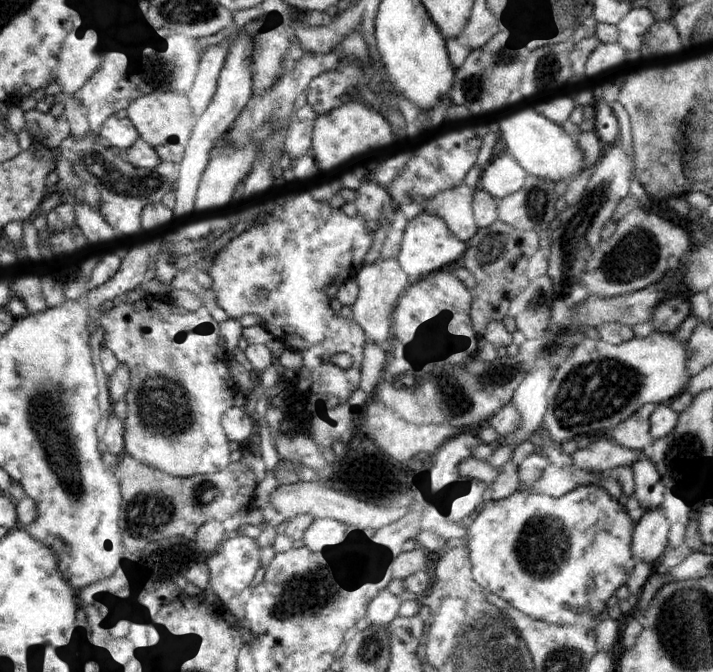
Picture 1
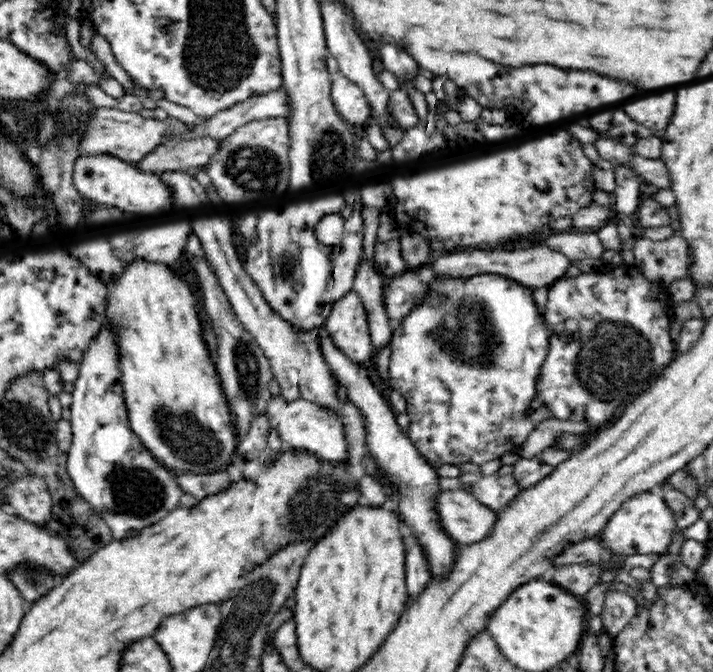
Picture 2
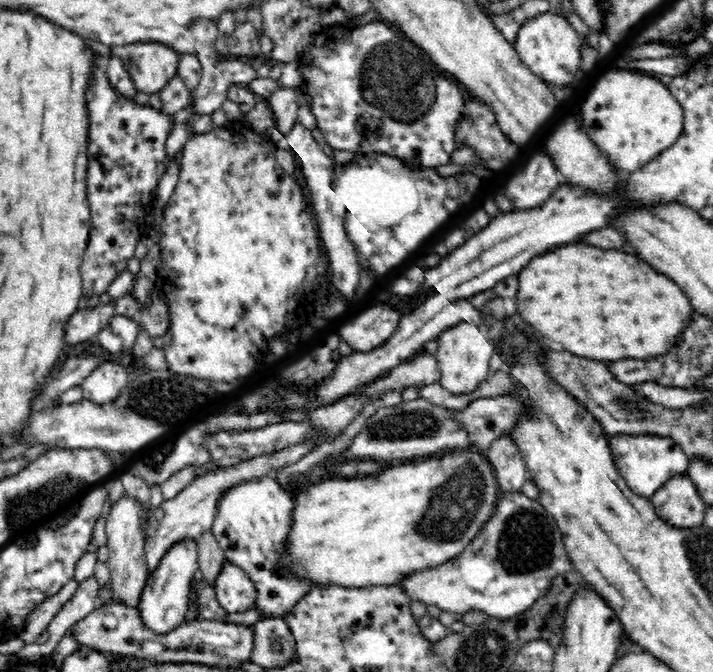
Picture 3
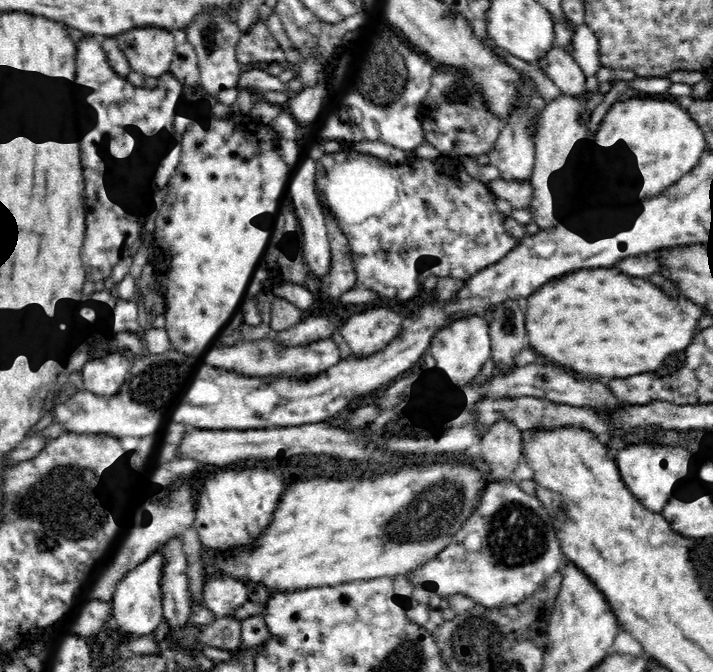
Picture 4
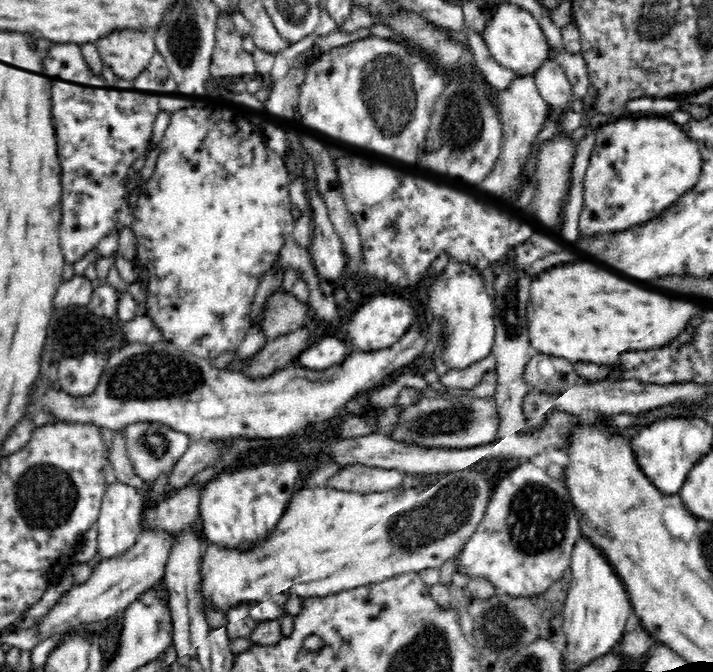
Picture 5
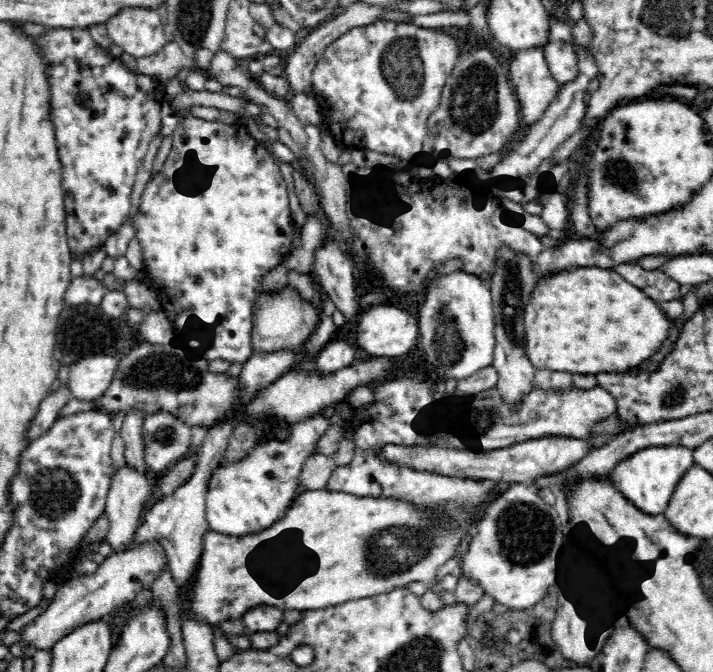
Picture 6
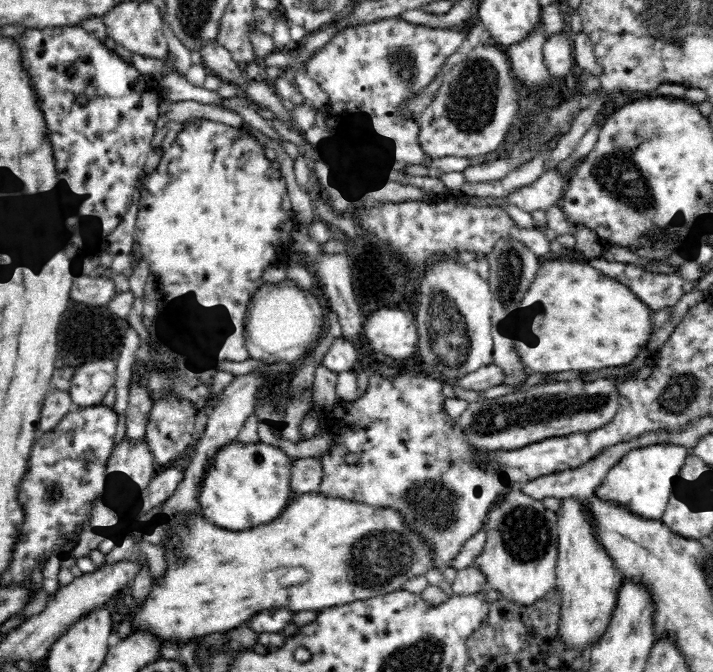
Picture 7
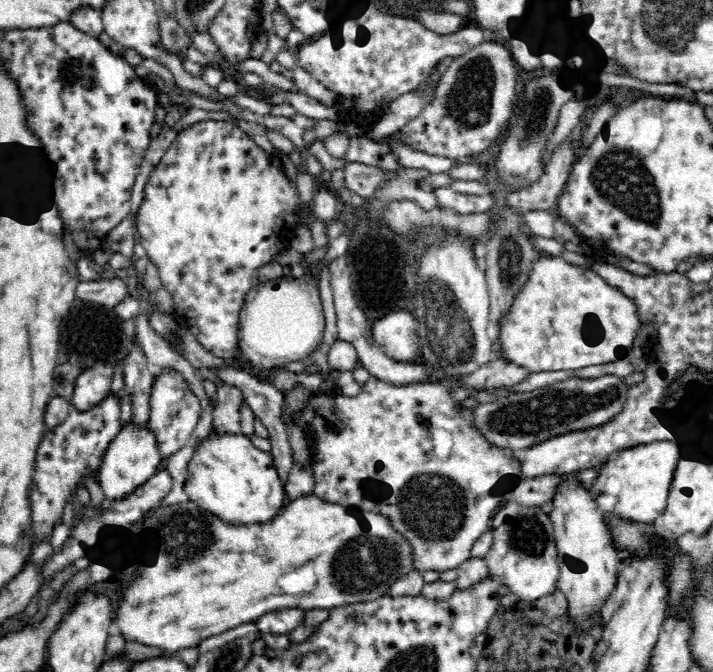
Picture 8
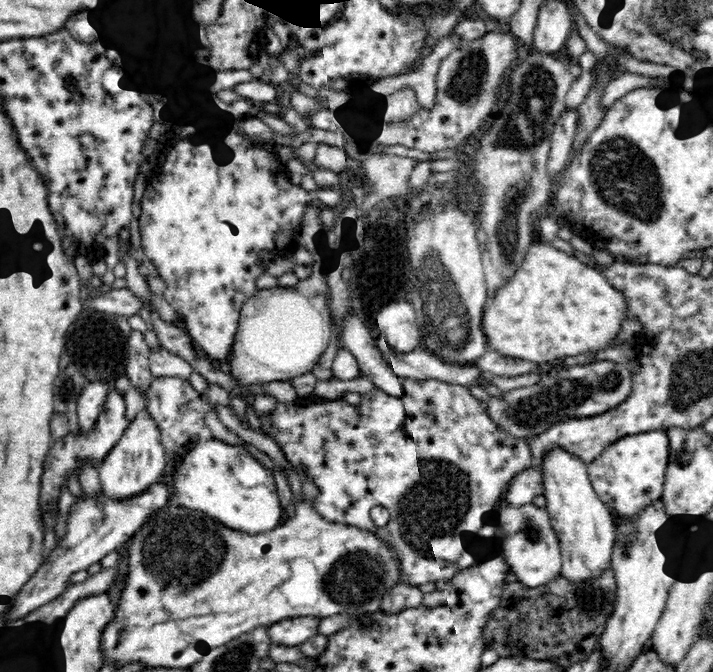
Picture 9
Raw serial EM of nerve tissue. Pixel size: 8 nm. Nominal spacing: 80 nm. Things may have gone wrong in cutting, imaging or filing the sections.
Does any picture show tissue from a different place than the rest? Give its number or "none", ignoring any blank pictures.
1

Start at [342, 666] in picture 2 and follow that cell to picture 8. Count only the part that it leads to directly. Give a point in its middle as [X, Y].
[567, 319]

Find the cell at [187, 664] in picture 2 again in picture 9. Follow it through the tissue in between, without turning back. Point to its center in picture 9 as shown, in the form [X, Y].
[629, 474]

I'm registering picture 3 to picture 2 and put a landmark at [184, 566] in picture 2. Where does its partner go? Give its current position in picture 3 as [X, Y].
[592, 492]

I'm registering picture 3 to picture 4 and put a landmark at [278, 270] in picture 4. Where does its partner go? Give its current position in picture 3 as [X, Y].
[309, 300]

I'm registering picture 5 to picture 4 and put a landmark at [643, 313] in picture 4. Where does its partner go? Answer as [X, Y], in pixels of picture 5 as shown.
[646, 305]

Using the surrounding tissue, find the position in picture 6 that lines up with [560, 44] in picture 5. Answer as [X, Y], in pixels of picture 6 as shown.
[572, 29]

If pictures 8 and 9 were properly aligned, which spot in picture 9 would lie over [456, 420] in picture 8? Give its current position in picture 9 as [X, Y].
[454, 409]

